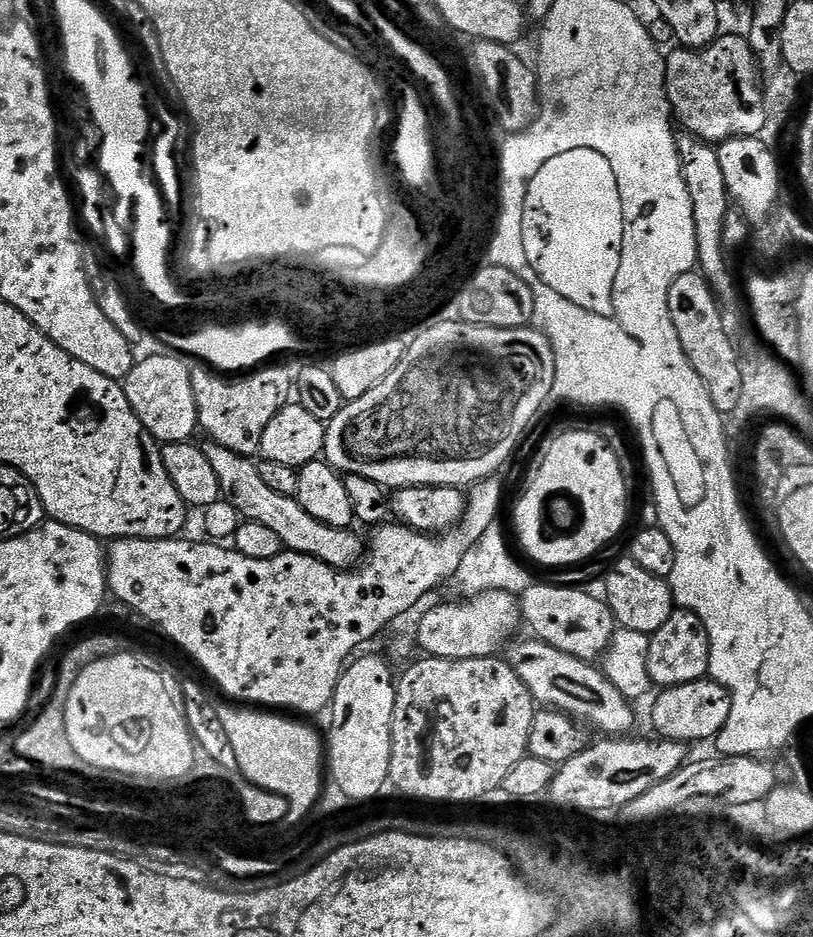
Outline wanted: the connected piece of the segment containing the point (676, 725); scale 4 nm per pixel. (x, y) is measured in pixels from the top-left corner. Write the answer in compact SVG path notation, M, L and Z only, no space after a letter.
M705 678L686 682L682 686L658 691L654 707L653 729L657 737L695 746L699 740L715 741L730 718L730 694L716 680Z

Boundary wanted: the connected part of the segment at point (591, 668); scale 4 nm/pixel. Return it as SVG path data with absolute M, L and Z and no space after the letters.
M519 640L507 645L506 659L518 678L526 682L537 705L565 712L581 725L589 729L597 728L600 734L607 734L612 738L620 738L631 733L628 731L633 731L633 705L609 682L595 663L579 660L562 650L554 650L554 646L544 640Z

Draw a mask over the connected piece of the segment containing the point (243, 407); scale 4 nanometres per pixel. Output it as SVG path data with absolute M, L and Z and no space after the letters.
M208 366L192 368L199 427L208 435L207 439L211 443L226 446L226 450L234 450L234 454L249 458L259 453L262 434L266 434L266 426L270 426L270 418L274 418L274 414L278 414L278 410L282 410L289 403L294 392L293 373L288 373L284 368L272 367L264 366L235 378L217 374Z

